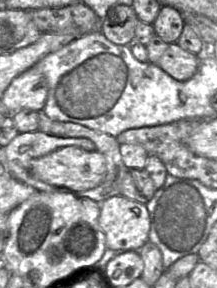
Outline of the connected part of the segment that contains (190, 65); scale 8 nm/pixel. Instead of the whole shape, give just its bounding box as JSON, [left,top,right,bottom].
[156,43,200,81]

